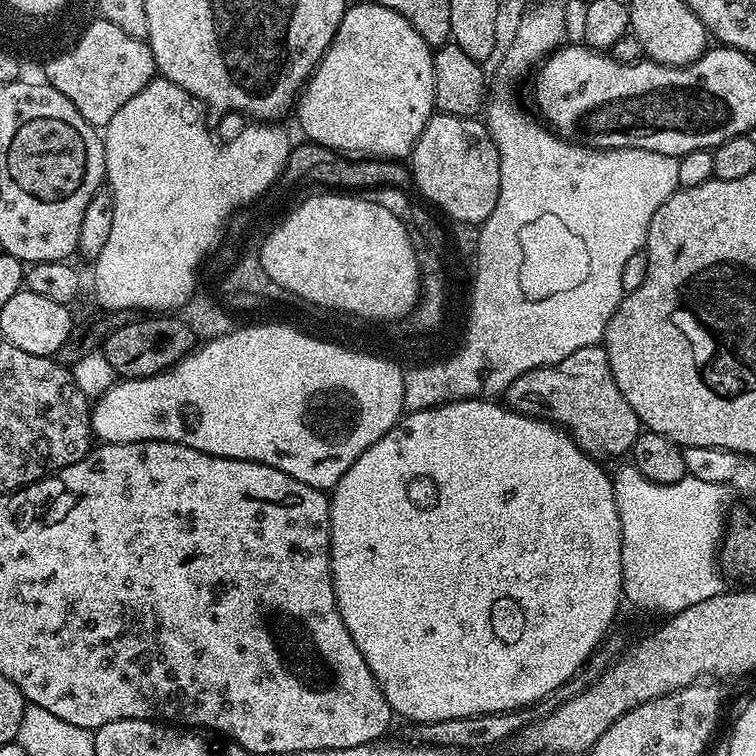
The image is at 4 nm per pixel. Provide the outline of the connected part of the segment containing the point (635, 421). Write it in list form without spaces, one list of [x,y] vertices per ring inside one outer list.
[[[600,344],[582,347],[556,364],[520,375],[508,387],[506,402],[516,412],[539,416],[566,429],[580,449],[601,462],[627,455],[642,431],[637,414],[614,381],[609,356]]]

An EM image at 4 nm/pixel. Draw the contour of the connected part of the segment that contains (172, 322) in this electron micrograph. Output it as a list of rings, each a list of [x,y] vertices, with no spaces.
[[[148,314],[110,334],[102,351],[117,377],[137,380],[173,368],[193,347],[194,335],[182,319],[172,314]]]

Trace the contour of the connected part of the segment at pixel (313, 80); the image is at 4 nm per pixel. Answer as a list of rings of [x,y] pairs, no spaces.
[[[379,2],[349,3],[330,46],[294,105],[305,137],[345,154],[407,157],[436,106],[432,53],[402,14]]]

